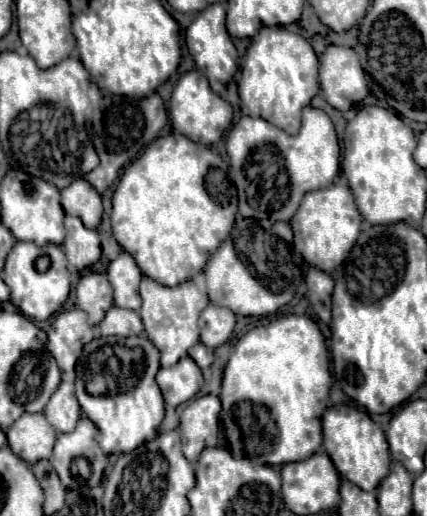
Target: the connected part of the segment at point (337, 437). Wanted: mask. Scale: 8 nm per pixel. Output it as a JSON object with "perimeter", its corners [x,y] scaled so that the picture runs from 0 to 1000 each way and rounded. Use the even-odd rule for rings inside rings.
{"perimeter":[[[782,785],[754,804],[759,828],[759,870],[778,886],[796,924],[834,936],[852,952],[876,952],[885,936],[913,913],[913,870],[904,862],[899,835],[862,808],[820,785]]]}

